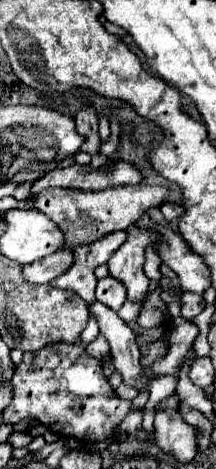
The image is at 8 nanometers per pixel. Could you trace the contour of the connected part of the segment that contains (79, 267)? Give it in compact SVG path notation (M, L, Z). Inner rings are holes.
M113 232L103 240L95 240L95 244L89 244L87 248L77 248L73 252L75 254L73 266L49 284L53 288L73 290L87 304L91 304L95 300L95 286L97 286L95 268L105 264L111 258L111 254L115 254L115 250L125 242L125 238L127 238L127 232Z

